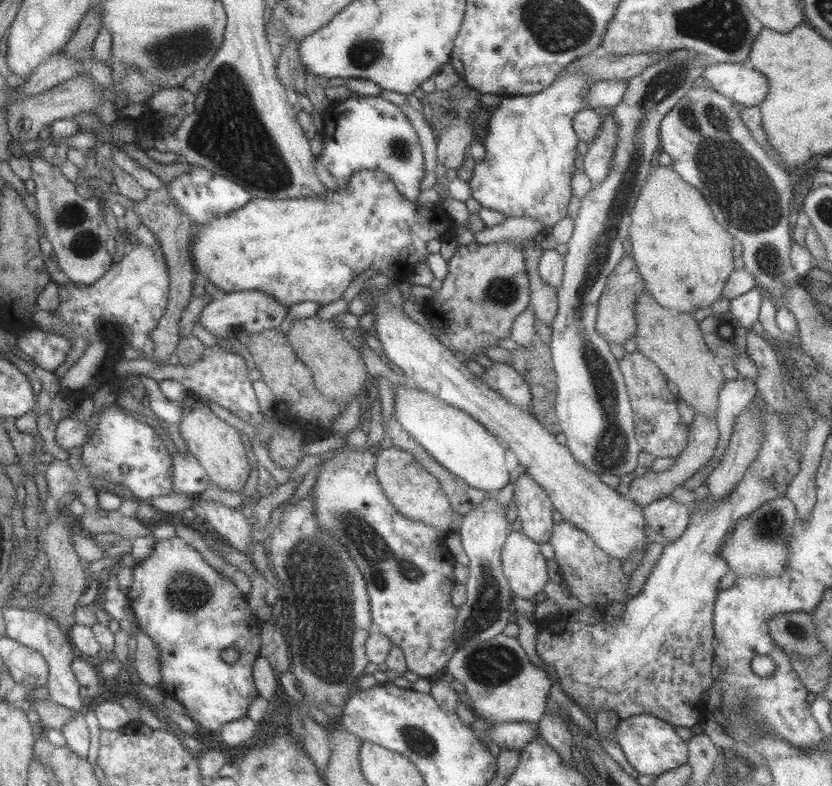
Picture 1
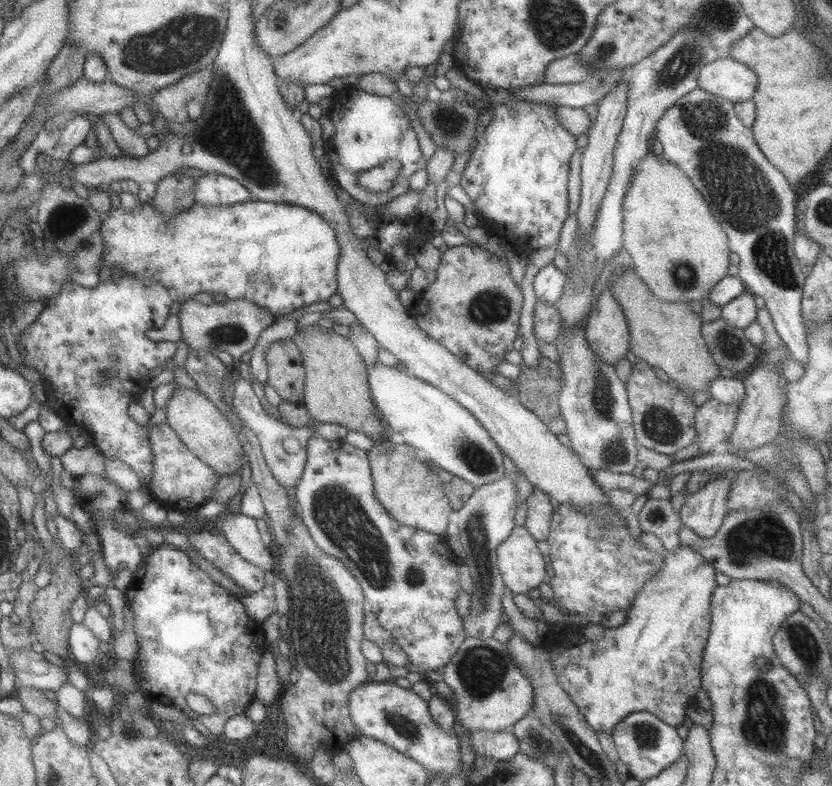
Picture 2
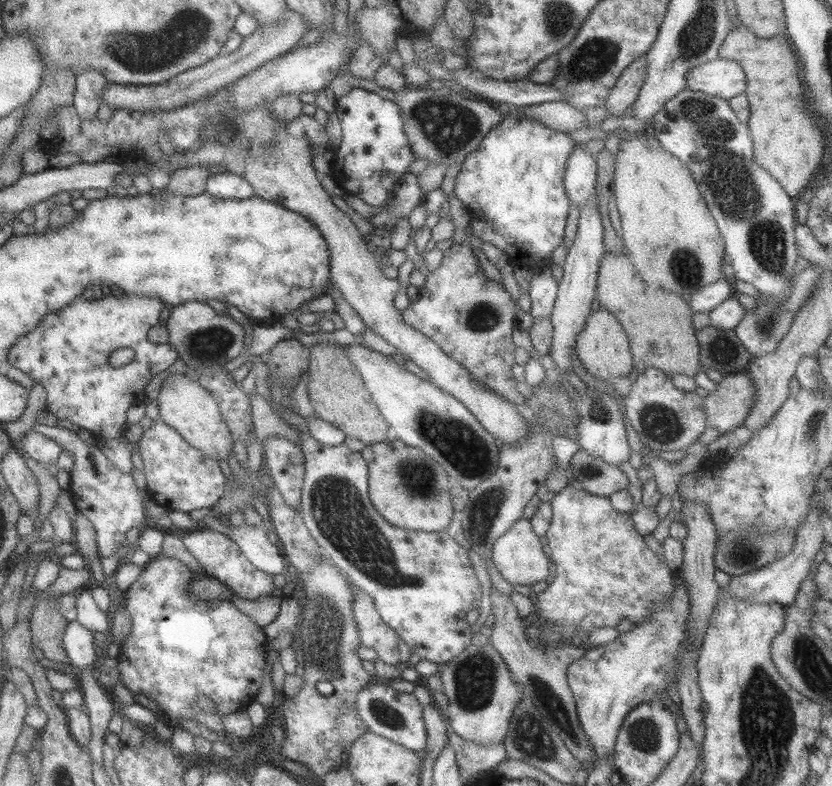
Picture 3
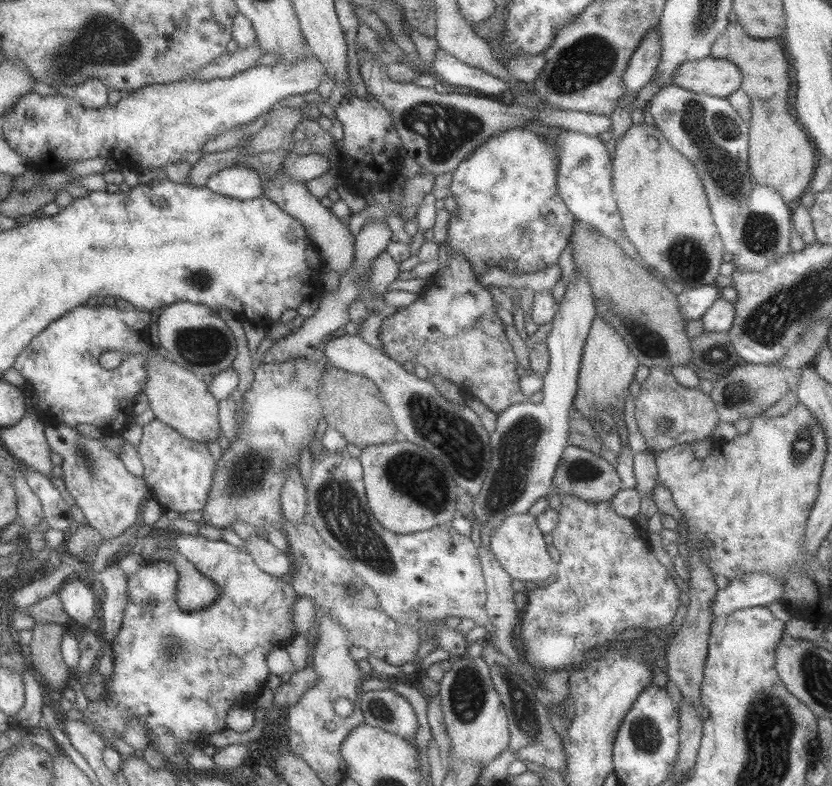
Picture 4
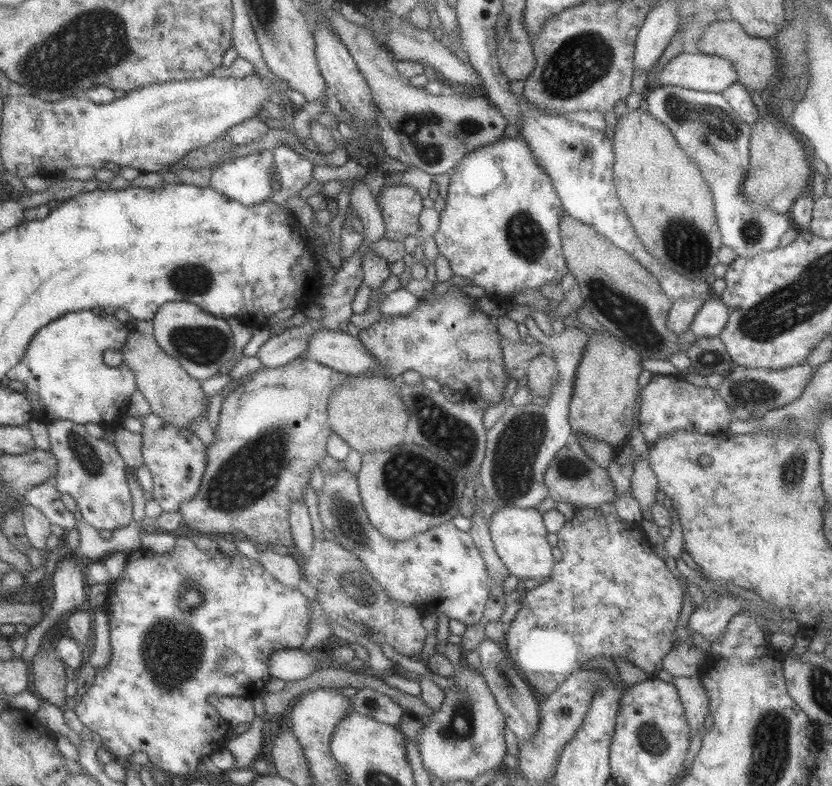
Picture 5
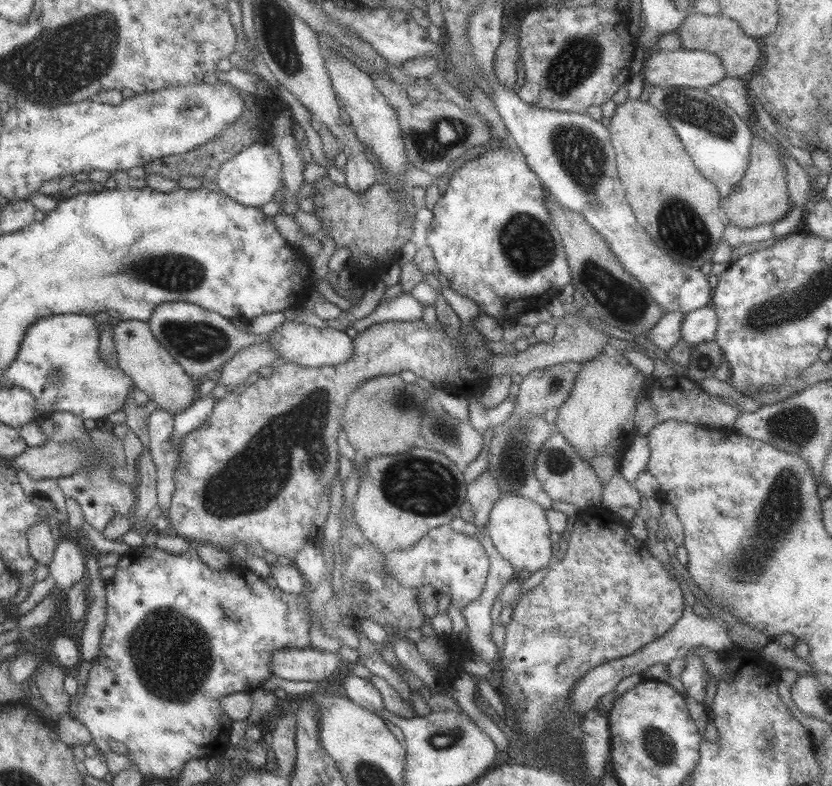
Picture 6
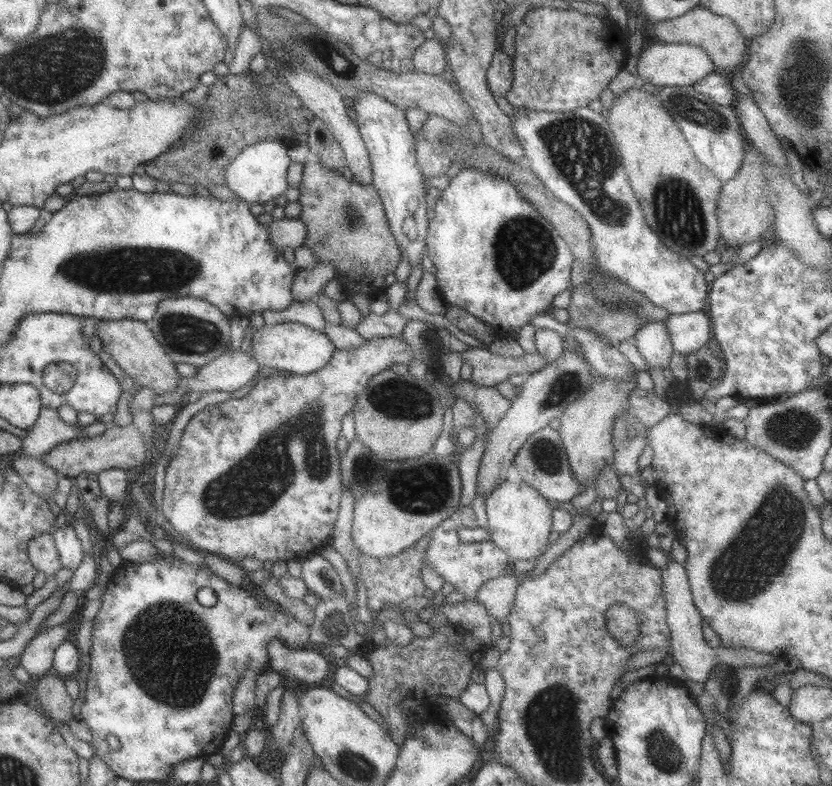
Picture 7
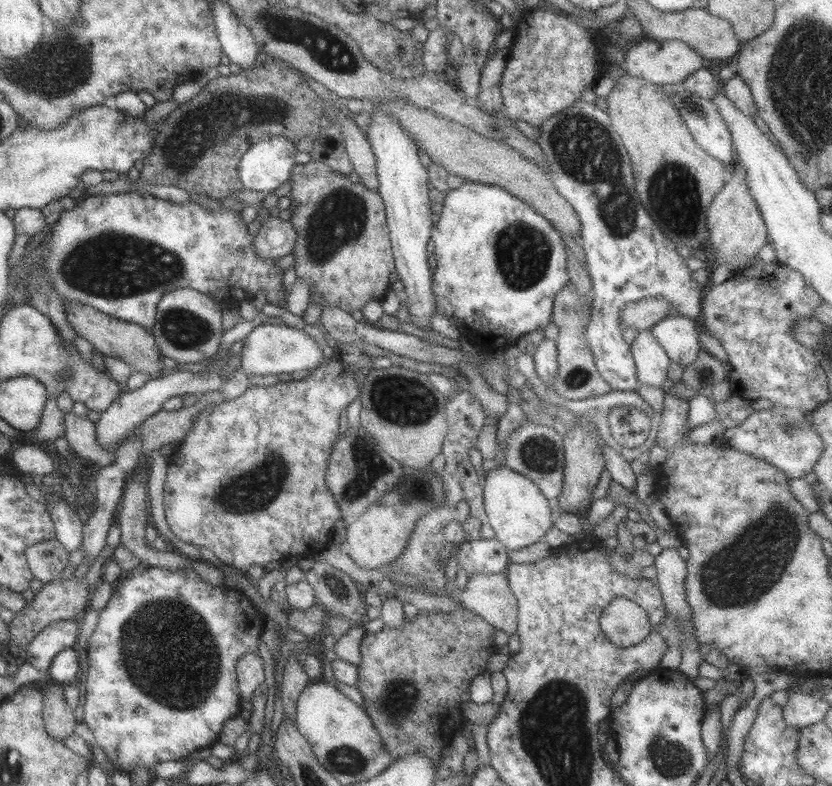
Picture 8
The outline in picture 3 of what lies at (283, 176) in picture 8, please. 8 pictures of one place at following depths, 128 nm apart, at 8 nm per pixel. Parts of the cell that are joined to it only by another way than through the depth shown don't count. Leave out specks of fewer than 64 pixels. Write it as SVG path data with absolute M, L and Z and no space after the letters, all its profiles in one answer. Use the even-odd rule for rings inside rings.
M227 172L210 174L205 180L204 192L217 198L237 200L254 195L253 187L241 175Z

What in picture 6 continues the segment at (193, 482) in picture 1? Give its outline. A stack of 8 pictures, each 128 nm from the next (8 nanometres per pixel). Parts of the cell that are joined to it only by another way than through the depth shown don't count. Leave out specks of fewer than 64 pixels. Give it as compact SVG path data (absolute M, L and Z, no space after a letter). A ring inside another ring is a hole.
M153 410L147 418L148 426L148 447L155 463L156 468L156 499L158 502L159 508L165 512L166 508L169 506L170 498L172 497L173 492L173 471L178 463L178 452L180 451L180 438L176 443L171 443L170 434L174 423L174 418L165 412L165 410Z

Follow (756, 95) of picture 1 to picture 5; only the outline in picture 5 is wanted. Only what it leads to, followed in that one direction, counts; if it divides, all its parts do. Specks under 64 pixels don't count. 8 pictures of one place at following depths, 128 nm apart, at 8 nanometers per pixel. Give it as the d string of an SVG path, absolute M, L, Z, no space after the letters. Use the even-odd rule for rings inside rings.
M683 50L663 64L657 74L656 84L720 93L737 80L737 73L729 60Z

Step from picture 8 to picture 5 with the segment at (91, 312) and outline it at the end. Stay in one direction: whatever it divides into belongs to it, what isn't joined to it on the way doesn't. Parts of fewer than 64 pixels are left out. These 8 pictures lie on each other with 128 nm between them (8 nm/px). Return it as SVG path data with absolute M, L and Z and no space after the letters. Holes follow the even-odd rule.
M132 320L131 334L127 334L125 344L119 351L122 363L133 373L136 390L141 392L144 400L150 407L150 412L155 413L163 422L173 424L175 427L186 428L195 421L208 414L209 399L200 387L200 381L189 376L181 365L171 359L157 344L153 337L153 324L147 321Z

